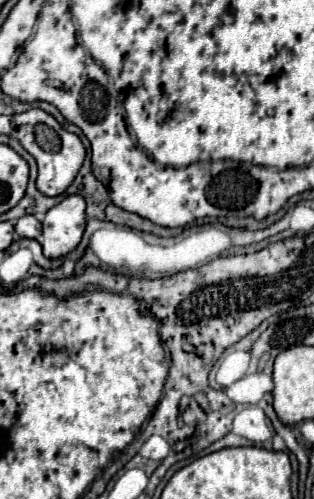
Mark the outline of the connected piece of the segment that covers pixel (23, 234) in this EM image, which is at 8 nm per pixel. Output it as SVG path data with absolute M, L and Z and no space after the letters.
M22 216L16 222L16 234L20 238L38 238L40 232L42 232L42 226L36 216Z

